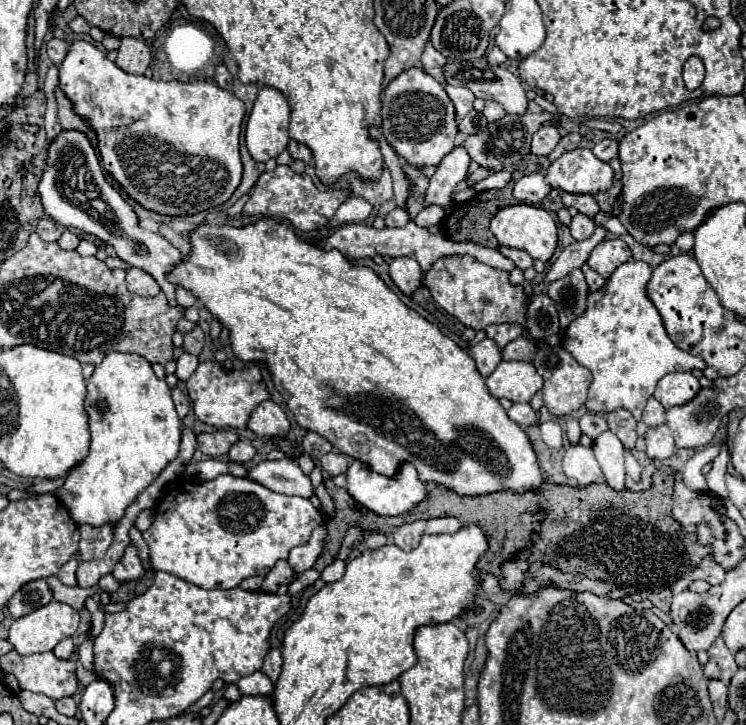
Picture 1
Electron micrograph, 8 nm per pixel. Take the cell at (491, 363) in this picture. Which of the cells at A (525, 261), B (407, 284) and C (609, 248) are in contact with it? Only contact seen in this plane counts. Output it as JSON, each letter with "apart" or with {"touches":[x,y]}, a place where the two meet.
{"A":"apart","B":"apart","C":"apart"}

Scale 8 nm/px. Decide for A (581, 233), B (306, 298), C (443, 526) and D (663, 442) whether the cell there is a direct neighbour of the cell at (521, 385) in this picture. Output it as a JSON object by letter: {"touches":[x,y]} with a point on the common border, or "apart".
{"A":"apart","B":{"touches":[489,390]},"C":"apart","D":"apart"}

